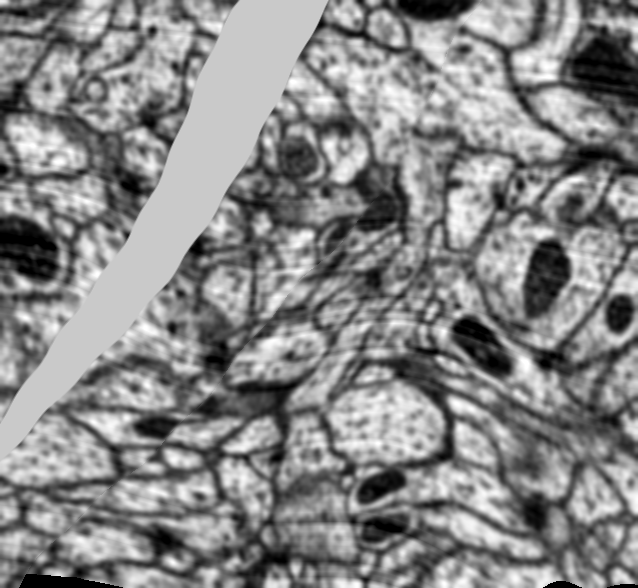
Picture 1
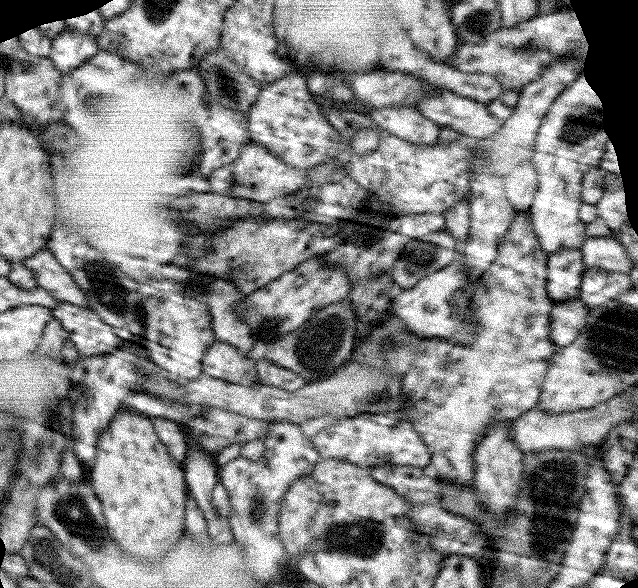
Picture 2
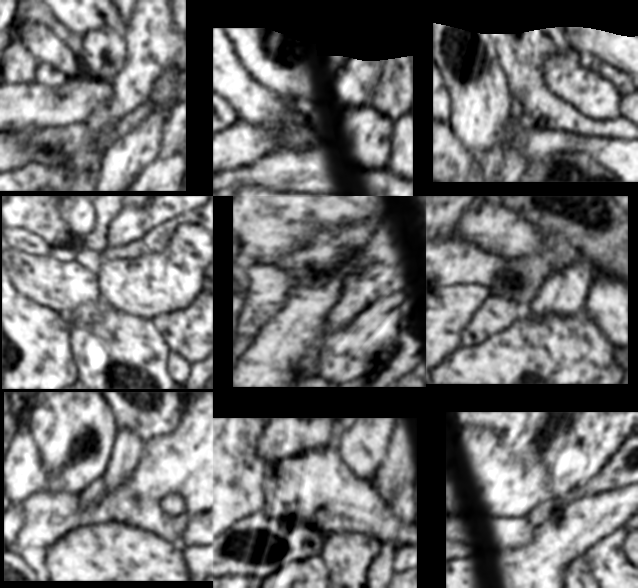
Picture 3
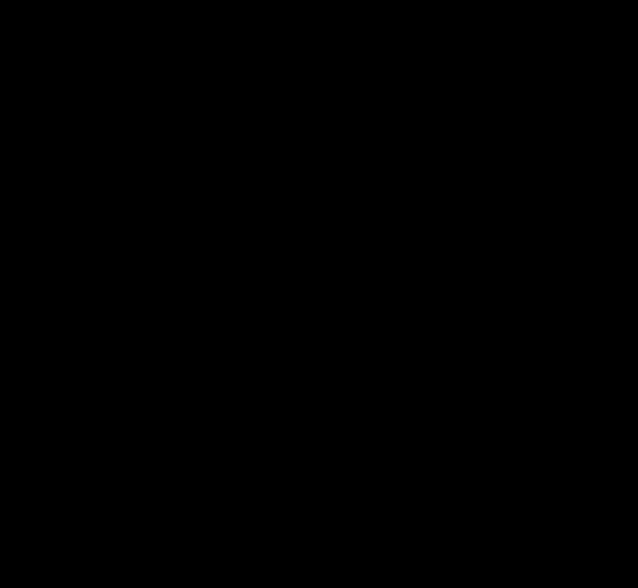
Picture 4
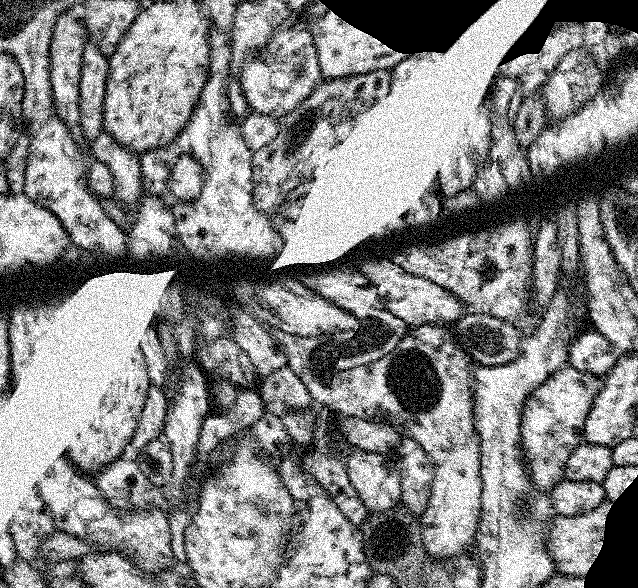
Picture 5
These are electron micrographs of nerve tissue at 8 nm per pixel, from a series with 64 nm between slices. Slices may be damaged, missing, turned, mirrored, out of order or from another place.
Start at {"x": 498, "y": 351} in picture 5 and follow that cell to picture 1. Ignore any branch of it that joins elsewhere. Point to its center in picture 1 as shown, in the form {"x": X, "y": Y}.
{"x": 301, "y": 157}

